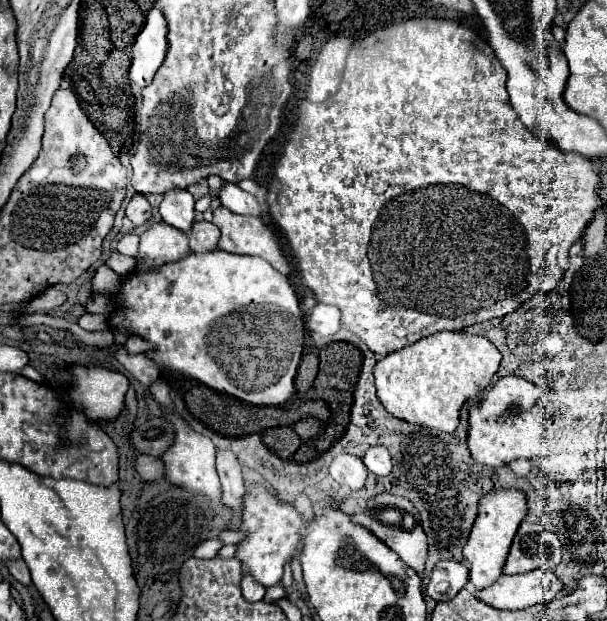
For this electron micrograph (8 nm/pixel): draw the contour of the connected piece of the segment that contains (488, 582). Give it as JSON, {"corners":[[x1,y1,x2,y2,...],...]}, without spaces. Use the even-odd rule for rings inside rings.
{"corners":[[498,490,482,496,480,514,464,546,464,558,470,562,470,586,474,590,492,586,498,580,498,574,502,574,502,566,506,564,512,538,524,516,526,516,526,498,518,490]]}

